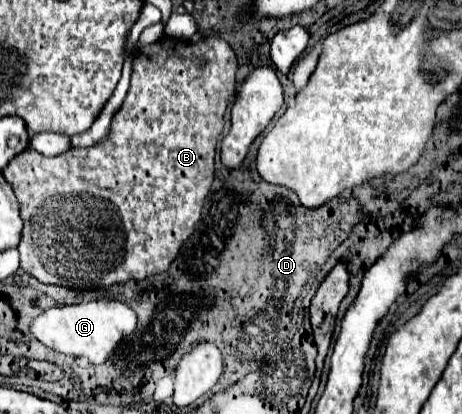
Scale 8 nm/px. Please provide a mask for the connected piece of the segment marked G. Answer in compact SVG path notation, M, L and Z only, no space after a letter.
M91 300L87 304L71 304L71 306L53 306L45 310L31 322L33 336L45 346L69 354L69 356L85 356L93 364L105 362L119 342L129 336L137 326L135 310L119 300Z

